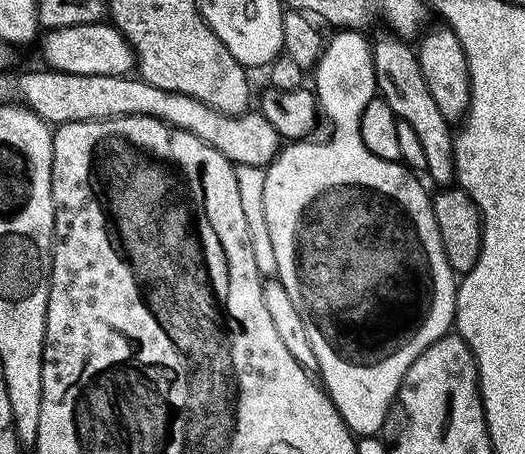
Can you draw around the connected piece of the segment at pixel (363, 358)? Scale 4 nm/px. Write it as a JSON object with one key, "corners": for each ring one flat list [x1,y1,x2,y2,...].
{"corners":[[343,29,334,32,330,36,329,41,325,45,325,50,322,51,321,57,318,59,315,68,311,73,311,81,317,84,315,86,315,94,317,104,320,112,327,120,333,124,333,130,330,131,330,141,313,141,314,139,294,140,292,143,286,144,284,148,280,150,277,156,271,161,265,172,265,186,263,187,263,211,266,215,267,230,270,231,272,246,275,249,275,260,278,264,278,273,275,276,276,280,283,283,283,287,287,287,287,295,291,295,291,303,295,303,295,311,299,311,299,315,303,315,303,323,307,330,307,335,311,338,311,351,315,351,315,359,317,360,316,372,321,373,320,380,323,382,324,388,327,390,329,397,333,400,333,406,339,411,339,415,345,420,345,425,349,428,353,434,358,438,371,437,380,434,385,428,385,417,389,413,389,409,393,405,393,400,397,397,397,392,401,386,401,380,403,375,407,375,407,367,411,367,411,363,415,363,415,359,419,355,423,355,423,351,427,351,427,347,431,347,431,343,435,343,441,337,446,336,454,328,455,318,457,315,457,287,459,284,458,278,455,276,453,268,447,263,447,255,443,251,443,243,439,239,439,227,435,223,435,215,433,214,433,202,431,200,430,190,425,190,423,186,417,182,418,174,410,171,401,161,384,161,379,159,375,155,371,155,371,151,367,151,367,147,363,143,361,138,361,132,359,131,359,123,361,122,361,116,363,115,363,107,367,107,367,103,371,103,371,99,378,92,375,67,373,66,373,50,371,48,371,41,365,38,364,32,356,29]]}

